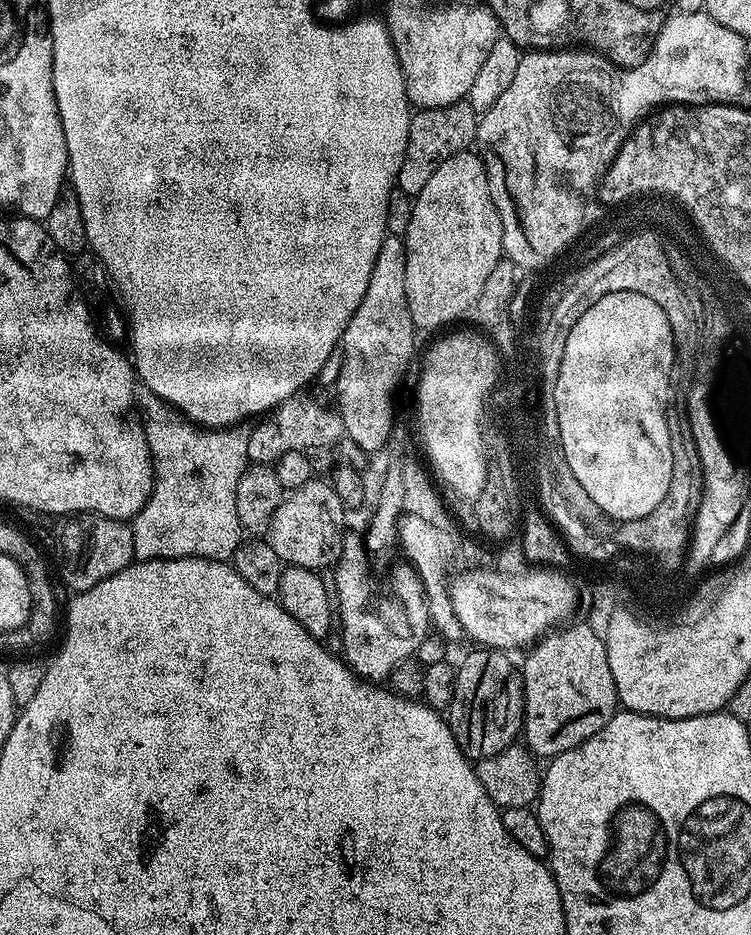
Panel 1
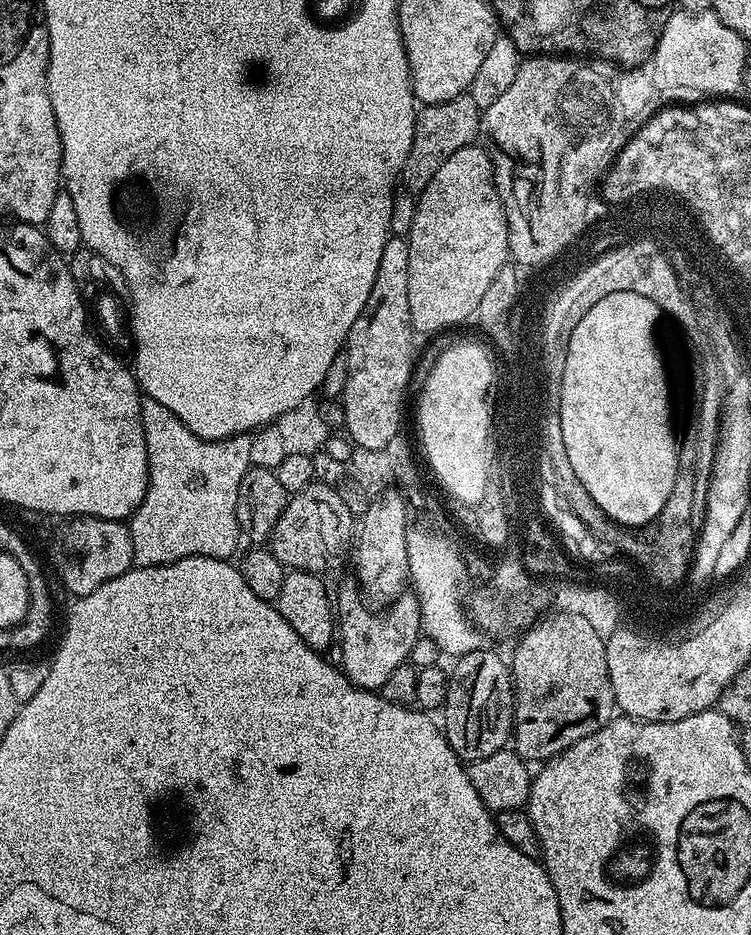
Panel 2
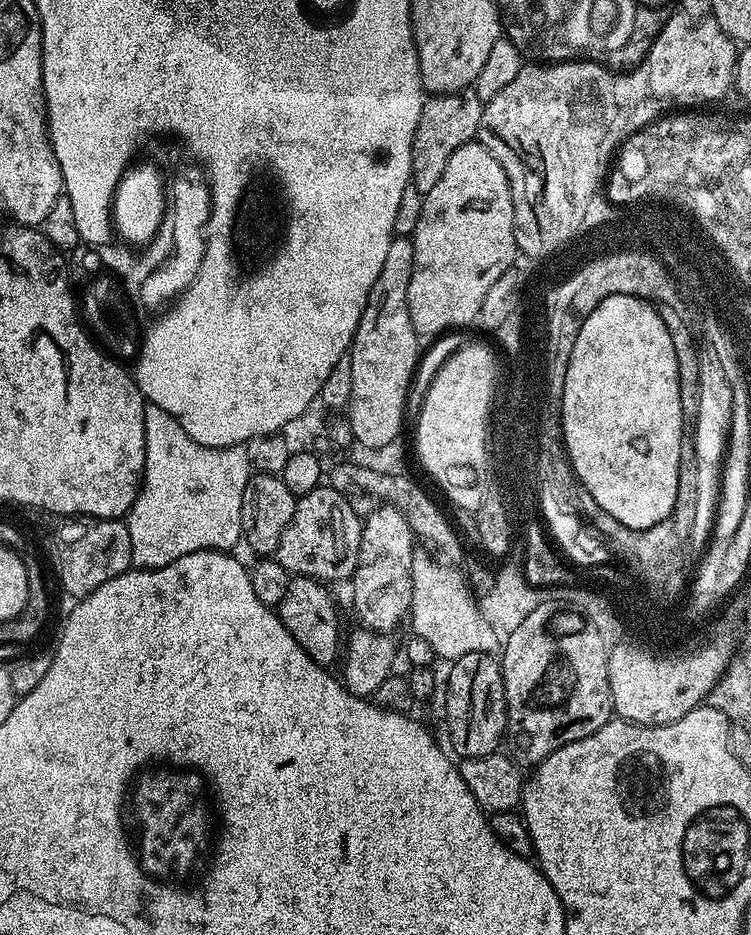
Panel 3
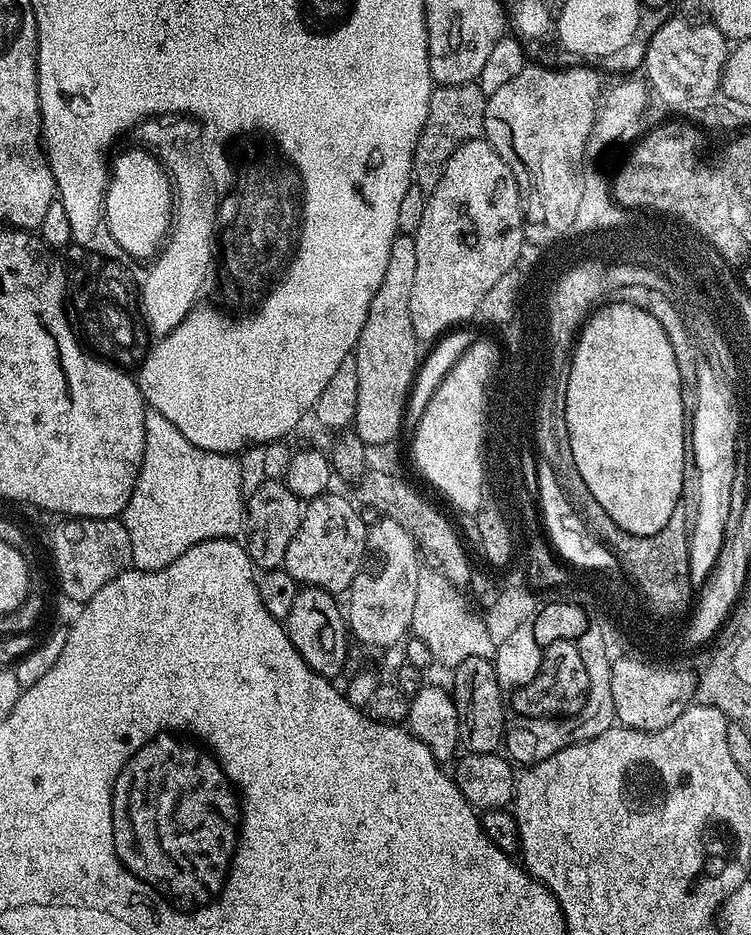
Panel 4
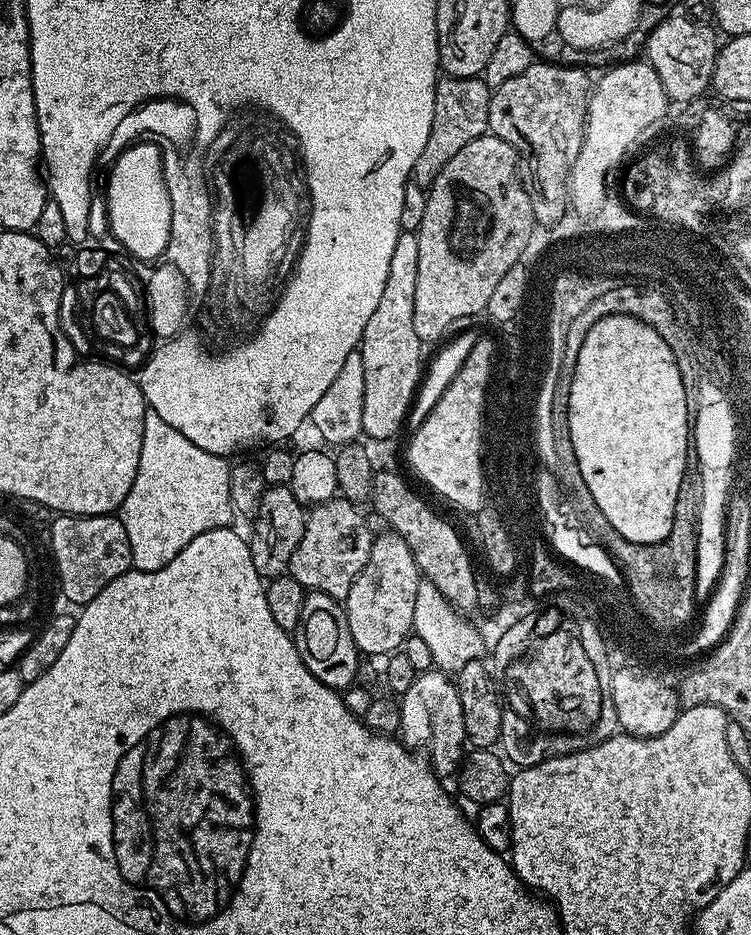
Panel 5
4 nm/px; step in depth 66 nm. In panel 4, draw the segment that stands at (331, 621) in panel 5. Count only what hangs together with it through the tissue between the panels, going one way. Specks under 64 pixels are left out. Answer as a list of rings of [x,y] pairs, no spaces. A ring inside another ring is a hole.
[[[301,587],[294,598],[294,607],[290,610],[286,627],[294,650],[302,654],[306,666],[320,676],[336,678],[348,660],[348,640],[350,629],[346,623],[345,613],[336,605],[337,597],[321,588]]]

